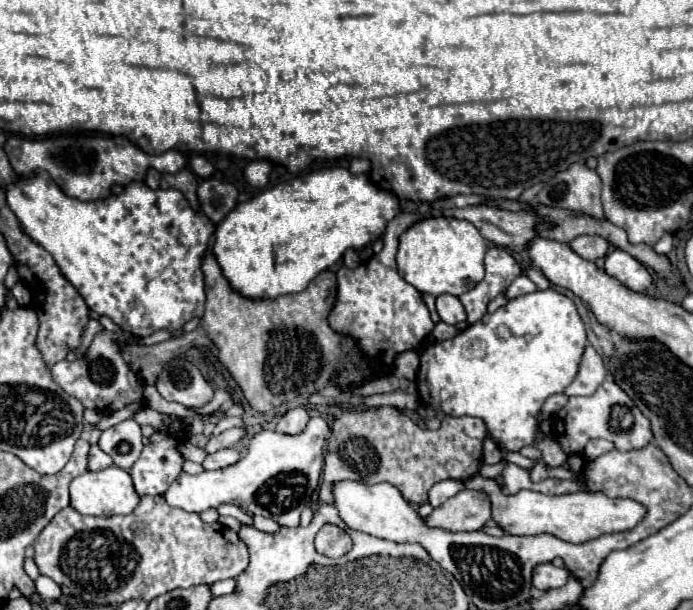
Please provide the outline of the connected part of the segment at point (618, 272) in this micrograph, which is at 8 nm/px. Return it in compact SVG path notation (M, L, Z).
M614 249L606 255L604 269L610 277L618 279L622 285L630 287L632 291L646 291L652 285L652 277L648 269L622 249Z

